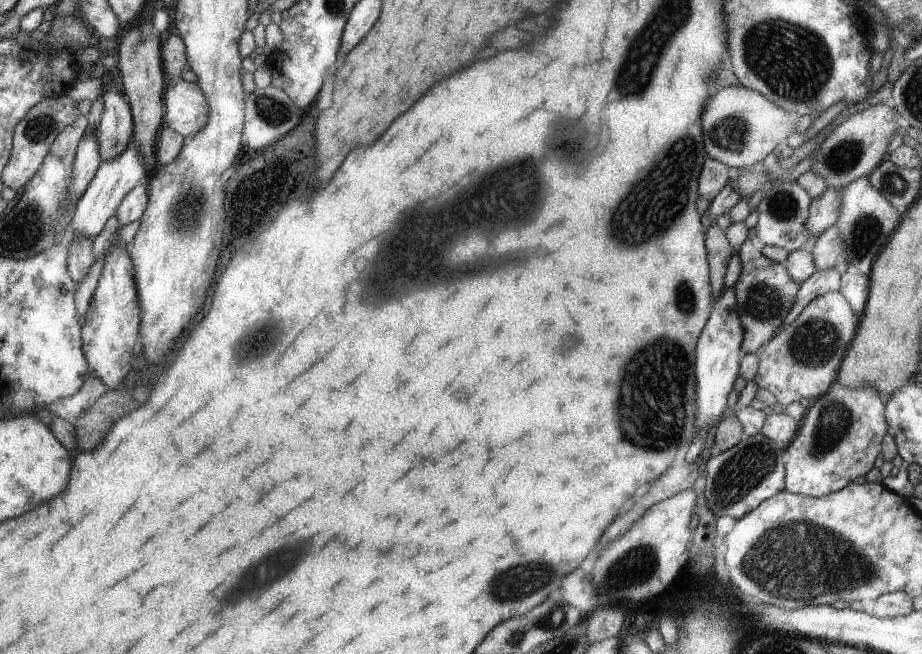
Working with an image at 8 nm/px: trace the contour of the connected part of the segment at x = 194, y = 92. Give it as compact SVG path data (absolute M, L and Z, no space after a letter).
M178 81L165 94L165 121L168 128L191 137L209 122L210 104L198 83Z

